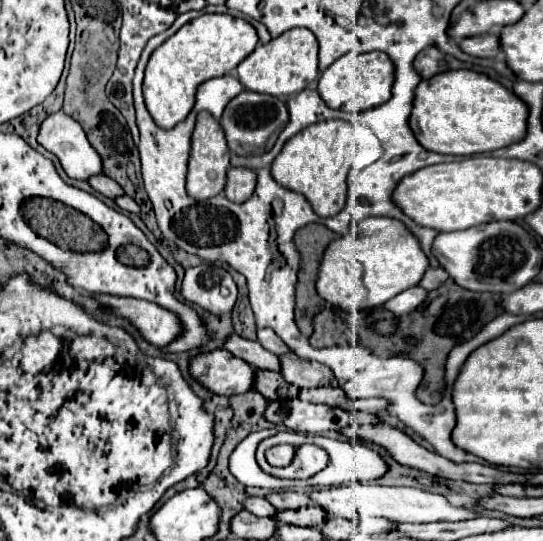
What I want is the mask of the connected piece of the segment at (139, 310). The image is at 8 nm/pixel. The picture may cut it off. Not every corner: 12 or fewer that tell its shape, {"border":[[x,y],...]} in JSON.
{"border":[[97,299],[157,347],[183,333],[179,317],[151,301]]}

